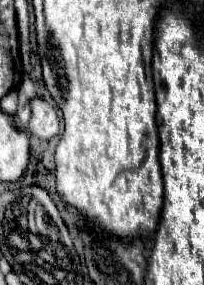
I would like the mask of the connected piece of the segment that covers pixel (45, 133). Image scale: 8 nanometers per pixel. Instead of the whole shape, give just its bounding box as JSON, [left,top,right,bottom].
[28,98,58,140]

